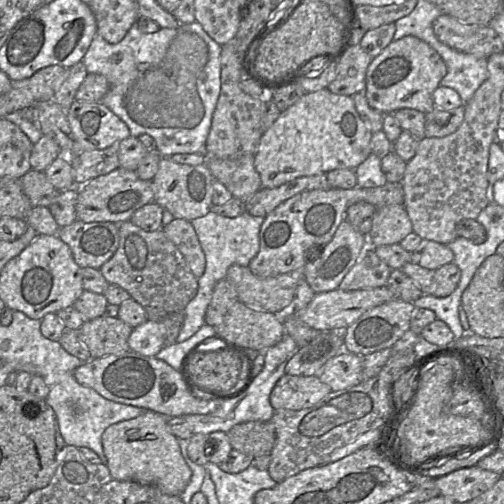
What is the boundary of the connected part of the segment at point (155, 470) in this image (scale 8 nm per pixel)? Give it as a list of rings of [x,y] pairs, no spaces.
[[[145,411],[136,418],[115,423],[104,431],[102,446],[112,479],[152,485],[168,495],[180,496],[190,481],[192,471],[182,456],[178,438],[169,430],[167,418],[171,417],[153,411]]]

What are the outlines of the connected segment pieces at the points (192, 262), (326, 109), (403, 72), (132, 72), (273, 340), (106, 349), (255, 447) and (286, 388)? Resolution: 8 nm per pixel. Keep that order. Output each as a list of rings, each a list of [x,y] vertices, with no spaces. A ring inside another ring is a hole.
[[[174,219],[162,227],[162,230],[182,253],[195,277],[201,277],[205,270],[206,259],[191,222],[185,219]]]
[[[328,88],[307,92],[282,111],[260,138],[254,165],[262,188],[277,188],[300,177],[327,174],[336,169],[356,169],[372,153],[372,135],[373,132],[358,114],[352,96],[335,94]]]
[[[416,36],[393,40],[379,55],[372,58],[366,71],[365,96],[369,105],[382,114],[410,108],[427,114],[434,110],[433,92],[447,74],[440,54]]]
[[[194,21],[176,28],[160,28],[155,33],[143,33],[136,22],[116,44],[110,44],[96,34],[82,62],[88,74],[101,74],[108,80],[110,87],[101,103],[127,124],[131,136],[150,135],[162,157],[179,153],[204,154],[221,89],[221,45],[199,23]],[[114,54],[122,55],[119,63],[111,62]]]
[[[240,301],[232,305],[224,315],[222,322],[213,328],[217,334],[215,337],[221,337],[228,342],[259,352],[264,352],[269,347],[276,345],[286,334],[280,315],[256,310]]]
[[[103,315],[86,320],[77,330],[77,337],[88,349],[91,358],[123,354],[131,351],[128,338],[133,328],[118,317]]]
[[[270,420],[237,424],[227,435],[232,449],[253,457],[269,455],[276,440],[275,428]]]
[[[284,374],[270,393],[270,404],[274,410],[300,410],[314,406],[331,391],[316,375]]]

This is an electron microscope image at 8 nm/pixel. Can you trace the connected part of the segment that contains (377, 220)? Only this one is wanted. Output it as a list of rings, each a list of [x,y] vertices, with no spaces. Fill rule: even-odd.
[[[404,205],[378,208],[373,218],[372,228],[367,235],[368,246],[399,244],[412,232],[412,223]]]

